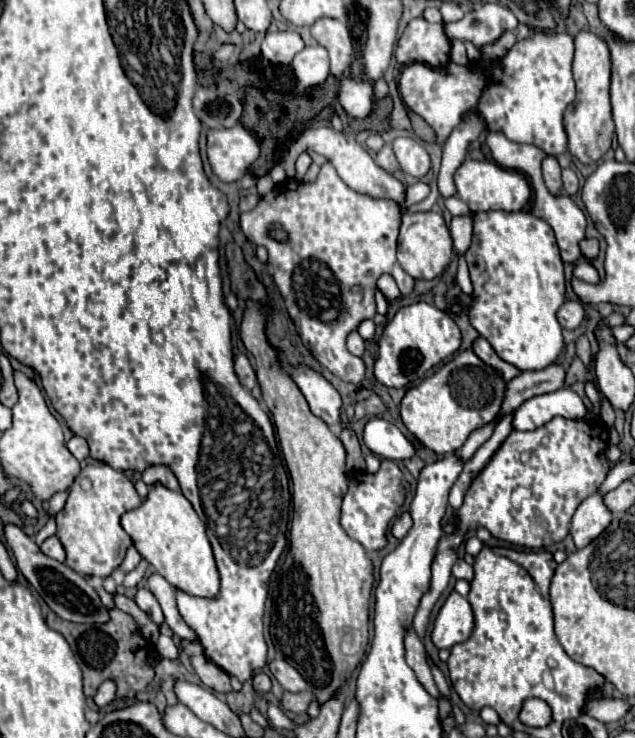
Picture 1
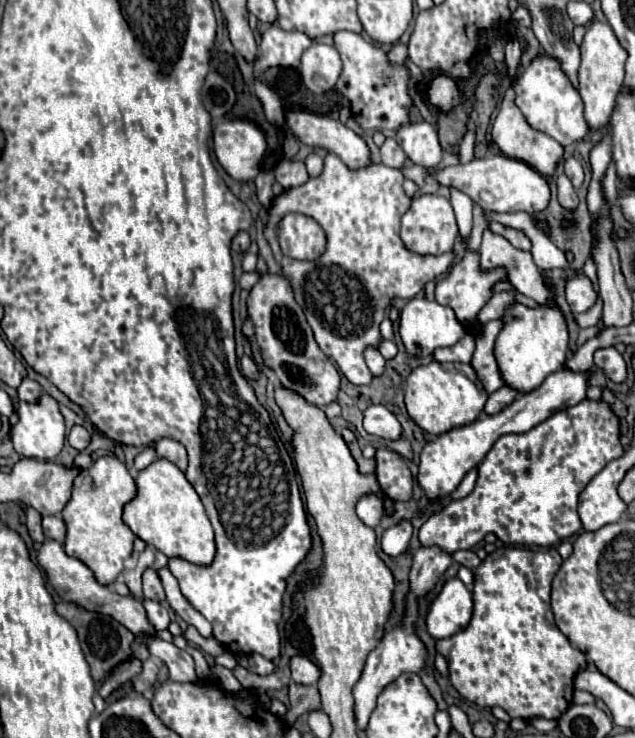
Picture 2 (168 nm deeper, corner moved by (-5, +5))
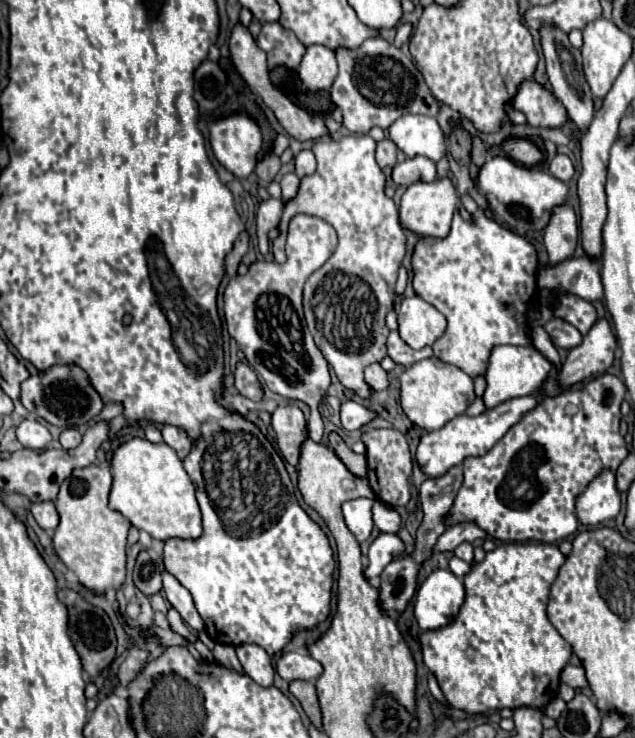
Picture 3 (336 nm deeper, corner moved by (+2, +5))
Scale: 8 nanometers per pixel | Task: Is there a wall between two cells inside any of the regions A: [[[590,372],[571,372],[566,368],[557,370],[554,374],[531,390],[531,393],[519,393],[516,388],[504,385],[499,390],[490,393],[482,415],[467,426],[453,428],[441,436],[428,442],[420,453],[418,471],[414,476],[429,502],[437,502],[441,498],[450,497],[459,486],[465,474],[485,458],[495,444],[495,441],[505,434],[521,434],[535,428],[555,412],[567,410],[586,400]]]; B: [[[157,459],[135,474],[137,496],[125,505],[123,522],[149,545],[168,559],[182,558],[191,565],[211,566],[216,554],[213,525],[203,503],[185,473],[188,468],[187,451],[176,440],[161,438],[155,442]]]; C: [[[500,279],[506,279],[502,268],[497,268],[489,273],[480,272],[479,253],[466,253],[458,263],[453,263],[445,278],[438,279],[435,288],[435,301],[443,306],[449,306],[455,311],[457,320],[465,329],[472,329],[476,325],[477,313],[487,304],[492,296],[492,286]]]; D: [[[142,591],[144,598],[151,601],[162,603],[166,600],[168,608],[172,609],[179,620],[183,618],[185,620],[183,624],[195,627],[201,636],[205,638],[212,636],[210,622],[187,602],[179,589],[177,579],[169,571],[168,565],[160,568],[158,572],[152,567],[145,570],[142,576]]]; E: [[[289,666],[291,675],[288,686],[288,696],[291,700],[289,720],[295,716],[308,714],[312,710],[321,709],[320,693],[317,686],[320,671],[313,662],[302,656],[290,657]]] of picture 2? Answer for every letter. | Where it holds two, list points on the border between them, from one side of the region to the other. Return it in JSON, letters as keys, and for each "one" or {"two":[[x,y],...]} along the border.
{"A":{"two":[[519,393],[497,413],[483,413]]},"B":{"two":[[157,459],[165,458],[174,463],[183,472]]},"C":"one","D":{"two":[[158,572],[157,575],[166,599]]},"E":{"two":[[290,681],[301,684],[314,683],[316,685]]}}

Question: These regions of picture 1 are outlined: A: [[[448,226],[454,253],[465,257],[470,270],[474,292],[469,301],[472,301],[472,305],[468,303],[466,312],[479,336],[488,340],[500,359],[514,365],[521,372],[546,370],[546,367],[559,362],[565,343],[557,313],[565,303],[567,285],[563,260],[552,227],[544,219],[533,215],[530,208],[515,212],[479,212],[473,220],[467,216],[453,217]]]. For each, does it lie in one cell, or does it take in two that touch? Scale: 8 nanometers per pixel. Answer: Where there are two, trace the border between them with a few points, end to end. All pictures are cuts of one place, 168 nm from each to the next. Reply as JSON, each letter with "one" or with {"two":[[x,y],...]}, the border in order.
{"A":{"two":[[473,220],[470,243],[463,256]]}}

